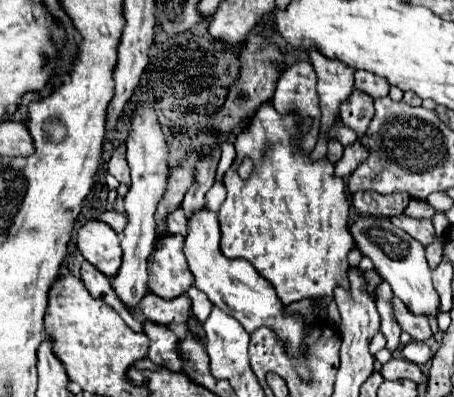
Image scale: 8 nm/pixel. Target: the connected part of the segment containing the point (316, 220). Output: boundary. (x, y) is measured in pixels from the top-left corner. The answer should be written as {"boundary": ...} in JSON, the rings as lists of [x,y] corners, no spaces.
{"boundary":[[[264,103],[260,107],[256,117],[238,135],[234,143],[236,159],[250,157],[254,161],[254,171],[250,179],[242,181],[236,173],[238,161],[234,161],[234,165],[224,175],[224,185],[228,189],[228,195],[218,211],[220,231],[222,231],[220,251],[228,259],[242,257],[250,261],[252,267],[276,289],[276,295],[284,307],[308,297],[312,299],[334,297],[334,289],[338,285],[348,289],[346,257],[354,247],[354,239],[350,237],[350,231],[346,231],[350,205],[344,195],[344,181],[340,177],[334,177],[334,165],[328,159],[312,161],[310,155],[302,155],[292,143],[294,133],[296,133],[296,123],[294,119],[290,119],[290,115],[286,115],[286,119],[280,119],[272,103]]]}

